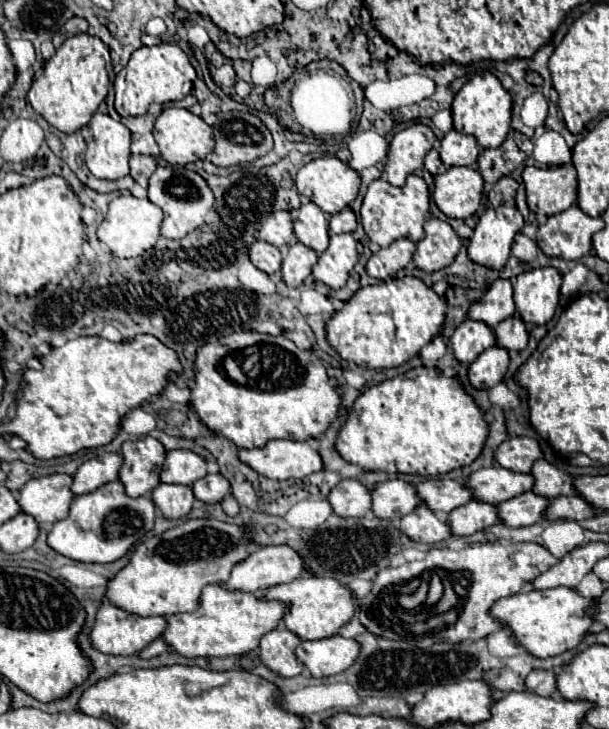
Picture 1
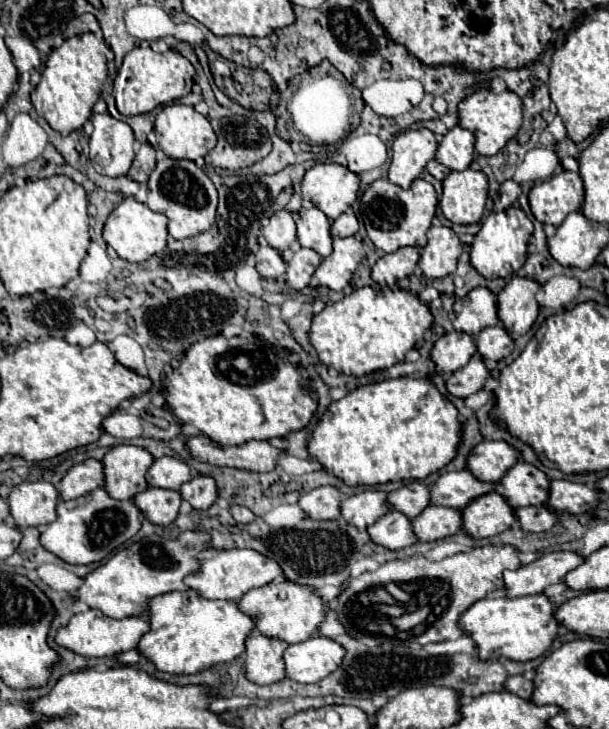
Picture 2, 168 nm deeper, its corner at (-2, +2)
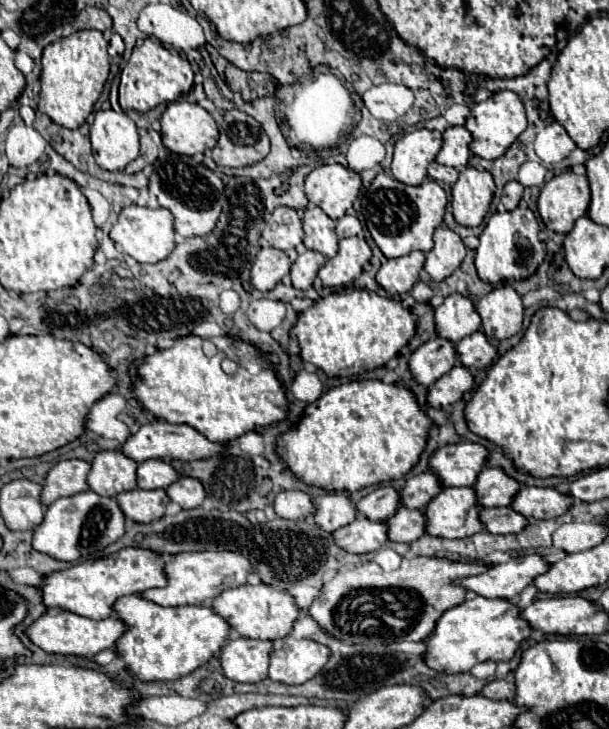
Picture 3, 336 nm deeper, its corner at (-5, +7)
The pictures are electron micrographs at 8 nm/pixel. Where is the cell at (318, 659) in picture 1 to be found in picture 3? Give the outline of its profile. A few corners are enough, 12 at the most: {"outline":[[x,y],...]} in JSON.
{"outline":[[312,639],[274,641],[268,677],[300,685],[330,659]]}

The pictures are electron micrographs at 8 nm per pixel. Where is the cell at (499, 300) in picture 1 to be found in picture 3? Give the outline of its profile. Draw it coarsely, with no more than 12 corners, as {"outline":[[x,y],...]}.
{"outline":[[448,295],[436,307],[436,331],[458,343],[480,327],[474,301]]}

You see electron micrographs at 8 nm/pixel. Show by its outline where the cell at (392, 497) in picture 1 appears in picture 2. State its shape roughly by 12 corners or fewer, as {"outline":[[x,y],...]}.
{"outline":[[365,490],[343,498],[341,520],[363,530],[381,518],[383,494]]}

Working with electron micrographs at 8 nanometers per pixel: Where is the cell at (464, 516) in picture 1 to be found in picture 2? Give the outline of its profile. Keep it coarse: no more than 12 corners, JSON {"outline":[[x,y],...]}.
{"outline":[[427,506],[413,518],[417,542],[459,532],[459,510]]}

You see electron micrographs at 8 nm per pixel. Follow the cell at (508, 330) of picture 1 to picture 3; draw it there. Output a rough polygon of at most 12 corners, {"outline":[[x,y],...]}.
{"outline":[[482,331],[458,341],[458,363],[486,369],[498,355]]}

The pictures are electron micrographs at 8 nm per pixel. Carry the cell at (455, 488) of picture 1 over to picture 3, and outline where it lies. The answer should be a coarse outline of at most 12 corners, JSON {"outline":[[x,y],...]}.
{"outline":[[382,485],[356,503],[372,521],[394,517],[398,489]]}

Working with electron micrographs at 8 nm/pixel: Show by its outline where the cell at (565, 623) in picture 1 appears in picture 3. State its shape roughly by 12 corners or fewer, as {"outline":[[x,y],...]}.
{"outline":[[468,592],[428,639],[446,673],[510,661],[530,637],[522,609]]}

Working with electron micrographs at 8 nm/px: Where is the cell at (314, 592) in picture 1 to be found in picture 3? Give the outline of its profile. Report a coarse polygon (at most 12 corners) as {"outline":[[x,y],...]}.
{"outline":[[266,583],[212,601],[240,635],[290,635],[302,615],[288,591]]}

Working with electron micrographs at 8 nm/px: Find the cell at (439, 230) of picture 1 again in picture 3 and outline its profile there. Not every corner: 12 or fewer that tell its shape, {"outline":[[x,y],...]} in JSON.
{"outline":[[446,225],[434,231],[424,269],[442,281],[460,267],[466,245]]}

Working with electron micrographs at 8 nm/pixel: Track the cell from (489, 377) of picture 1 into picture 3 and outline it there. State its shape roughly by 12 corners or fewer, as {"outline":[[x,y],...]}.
{"outline":[[454,365],[428,393],[432,407],[448,407],[474,387],[470,369]]}

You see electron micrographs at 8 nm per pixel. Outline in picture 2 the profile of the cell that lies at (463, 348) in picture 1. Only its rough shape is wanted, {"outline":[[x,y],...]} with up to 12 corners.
{"outline":[[443,334],[431,348],[437,374],[463,368],[475,354],[469,334]]}

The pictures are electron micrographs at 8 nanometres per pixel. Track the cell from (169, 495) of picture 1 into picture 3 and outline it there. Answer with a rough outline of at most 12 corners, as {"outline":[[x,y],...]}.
{"outline":[[164,489],[116,495],[124,515],[158,521],[170,503]]}

